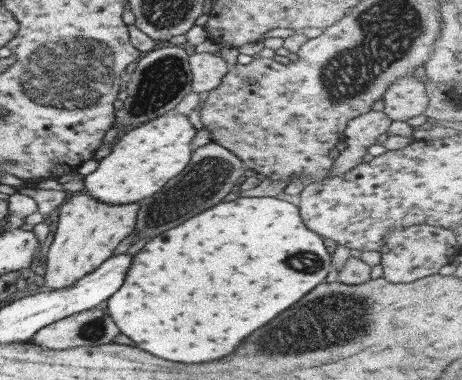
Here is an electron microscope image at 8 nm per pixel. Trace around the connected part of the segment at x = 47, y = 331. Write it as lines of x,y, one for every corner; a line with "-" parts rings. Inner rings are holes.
89,308
43,326
31,336
48,349
101,346
119,334
105,308

